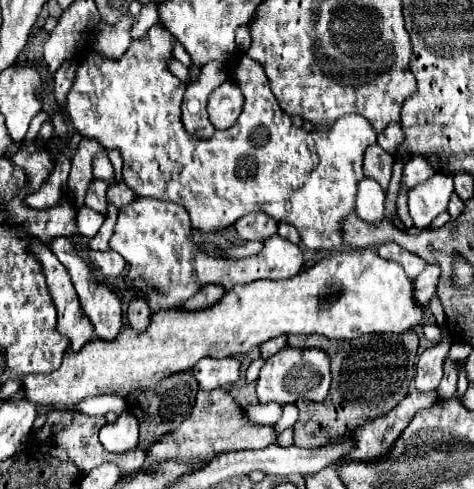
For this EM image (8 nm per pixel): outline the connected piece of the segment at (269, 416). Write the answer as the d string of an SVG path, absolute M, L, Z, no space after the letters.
M257 404L257 406L245 406L247 416L257 422L257 424L267 424L267 426L275 426L281 418L281 404Z

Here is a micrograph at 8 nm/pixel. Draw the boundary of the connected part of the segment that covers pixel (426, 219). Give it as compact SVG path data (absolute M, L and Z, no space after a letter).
M435 174L427 182L409 190L409 214L417 230L425 230L441 212L447 210L451 192L453 178L447 174Z

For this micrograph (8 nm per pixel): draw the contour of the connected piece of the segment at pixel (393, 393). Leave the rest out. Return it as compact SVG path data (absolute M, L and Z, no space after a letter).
M407 330L407 332L401 332L401 334L369 334L369 336L359 336L355 340L329 340L325 336L311 334L311 336L287 336L287 344L289 346L315 346L315 348L327 352L329 358L331 358L333 384L331 384L329 396L323 402L317 402L317 404L313 404L309 400L299 400L297 402L299 422L293 426L295 446L317 448L317 446L323 446L329 438L343 436L343 434L355 430L357 426L389 412L391 408L395 408L407 396L409 382L415 376L419 338L413 330Z

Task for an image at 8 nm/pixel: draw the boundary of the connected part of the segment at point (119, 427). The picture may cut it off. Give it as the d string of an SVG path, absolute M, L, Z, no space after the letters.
M129 412L121 414L115 422L105 424L99 432L99 440L109 452L125 452L133 450L139 440L139 424L137 418Z

